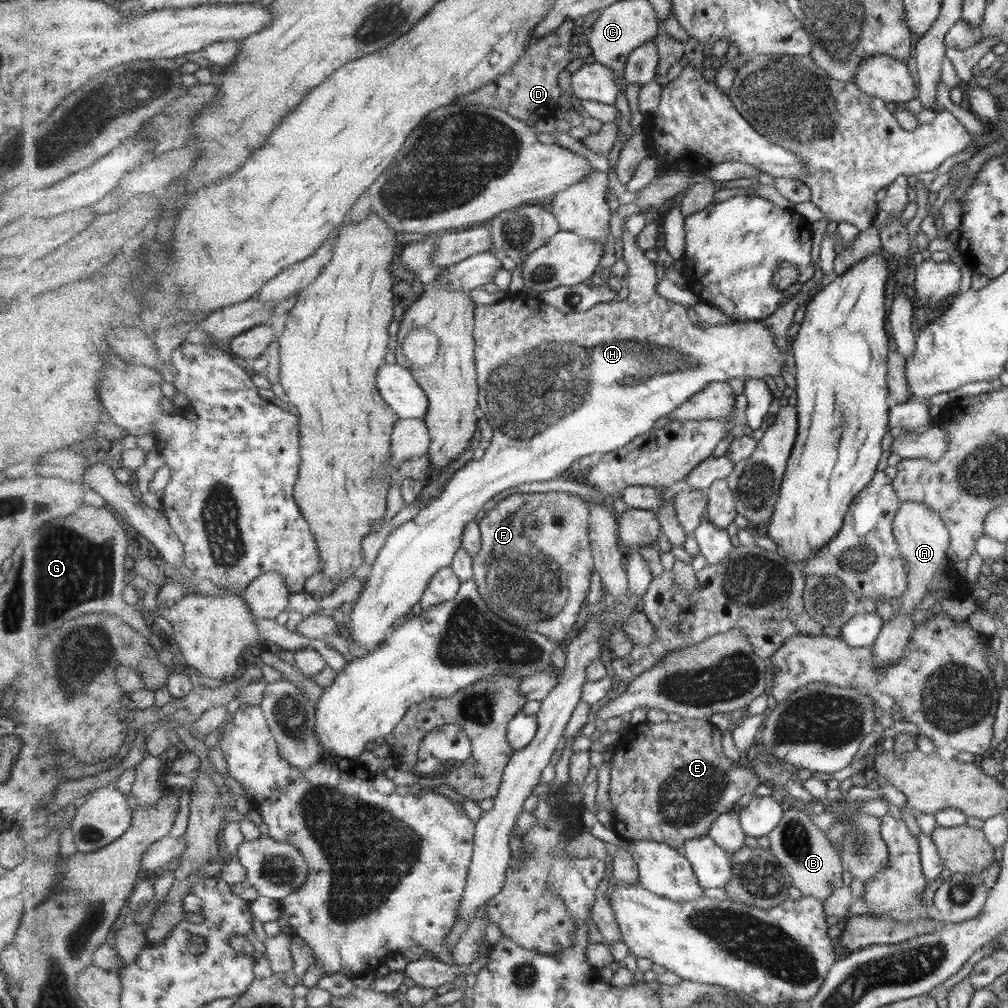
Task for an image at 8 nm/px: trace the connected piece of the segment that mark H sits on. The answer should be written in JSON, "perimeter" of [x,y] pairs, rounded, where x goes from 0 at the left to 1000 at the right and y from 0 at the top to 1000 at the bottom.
{"perimeter":[[[635,210],[624,213],[618,222],[618,256],[624,264],[620,273],[624,290],[617,299],[592,301],[582,310],[559,311],[535,294],[516,290],[495,301],[472,304],[470,334],[476,385],[474,400],[488,424],[489,434],[478,454],[467,455],[453,466],[424,503],[419,503],[409,516],[386,530],[364,572],[362,585],[343,614],[346,633],[364,647],[382,637],[392,615],[403,615],[415,605],[428,575],[450,559],[458,544],[463,520],[485,495],[495,495],[521,478],[561,473],[574,455],[622,442],[634,432],[644,429],[650,423],[650,417],[665,413],[673,403],[705,380],[759,373],[773,379],[776,375],[777,367],[780,367],[779,350],[772,344],[768,329],[759,321],[743,317],[697,326],[682,315],[682,303],[658,296],[653,291],[656,265],[650,265],[632,243],[632,234],[640,226],[640,220],[642,218]]]}

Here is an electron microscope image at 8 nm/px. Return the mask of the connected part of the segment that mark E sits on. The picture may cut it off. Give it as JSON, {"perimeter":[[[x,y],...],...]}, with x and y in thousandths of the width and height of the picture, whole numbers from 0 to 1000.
{"perimeter":[[[677,711],[674,715],[666,716],[663,713],[660,716],[649,717],[644,714],[637,715],[627,720],[611,738],[611,748],[607,754],[605,764],[606,775],[604,778],[604,788],[606,791],[607,799],[609,800],[609,819],[608,821],[623,834],[627,833],[647,833],[654,834],[655,836],[665,837],[666,839],[677,842],[682,834],[698,830],[703,827],[704,821],[712,810],[718,806],[728,805],[732,802],[732,796],[739,790],[739,788],[747,789],[747,786],[753,782],[753,770],[747,763],[738,760],[731,760],[725,751],[722,751],[717,746],[717,725],[713,724],[710,716],[703,712],[684,712]]]}

